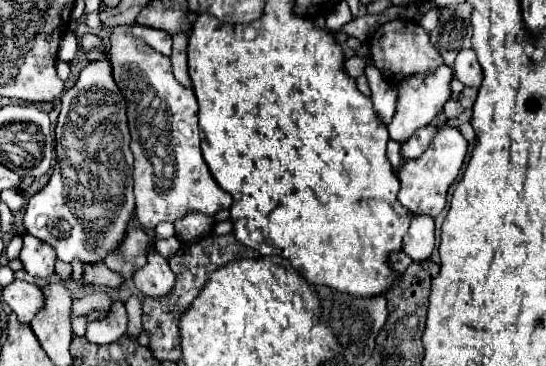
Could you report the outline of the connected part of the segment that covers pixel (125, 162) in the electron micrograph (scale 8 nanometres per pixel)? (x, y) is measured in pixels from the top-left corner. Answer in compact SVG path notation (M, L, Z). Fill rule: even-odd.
M109 54L95 62L89 62L83 68L77 84L71 90L65 90L61 102L63 106L55 128L57 162L49 182L29 198L27 210L23 214L23 228L25 232L53 246L61 262L71 264L73 260L79 260L83 264L97 264L103 262L107 254L119 248L121 240L125 238L131 216L135 212L133 154L129 148L131 134L127 128L125 98L113 80Z

